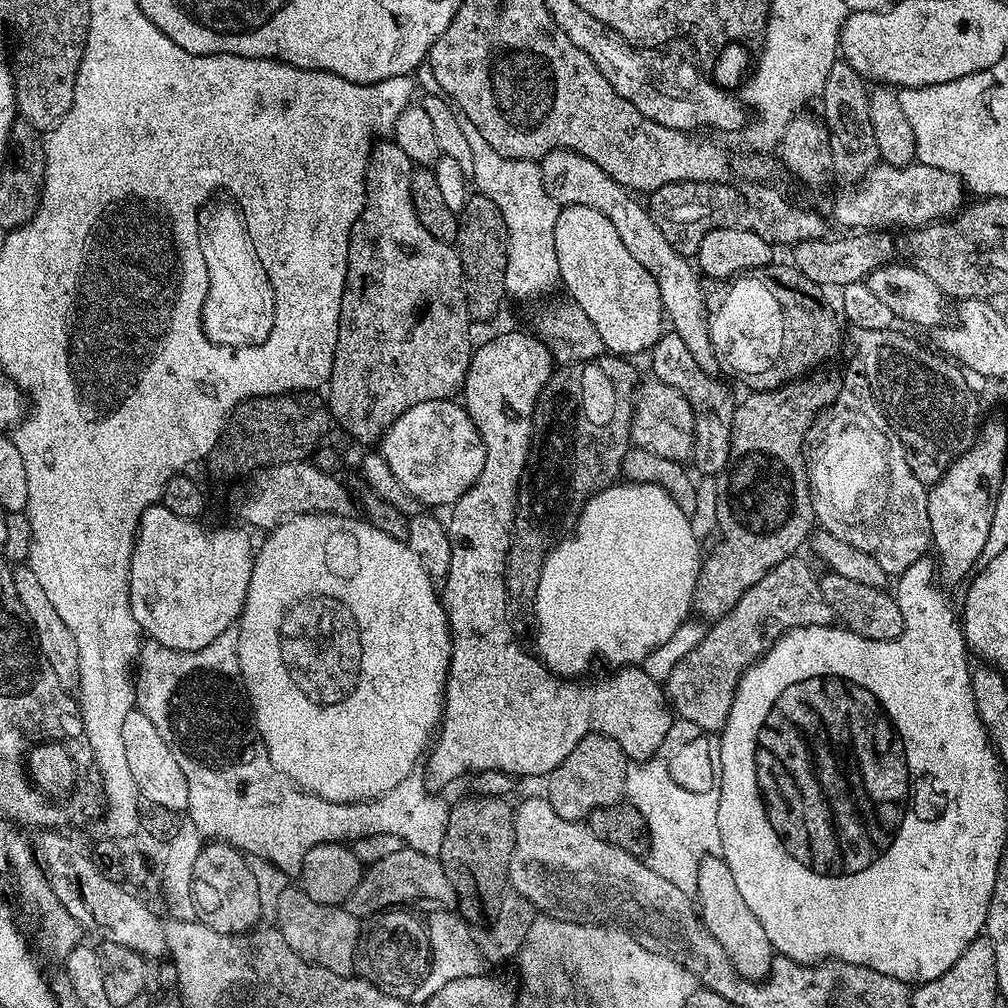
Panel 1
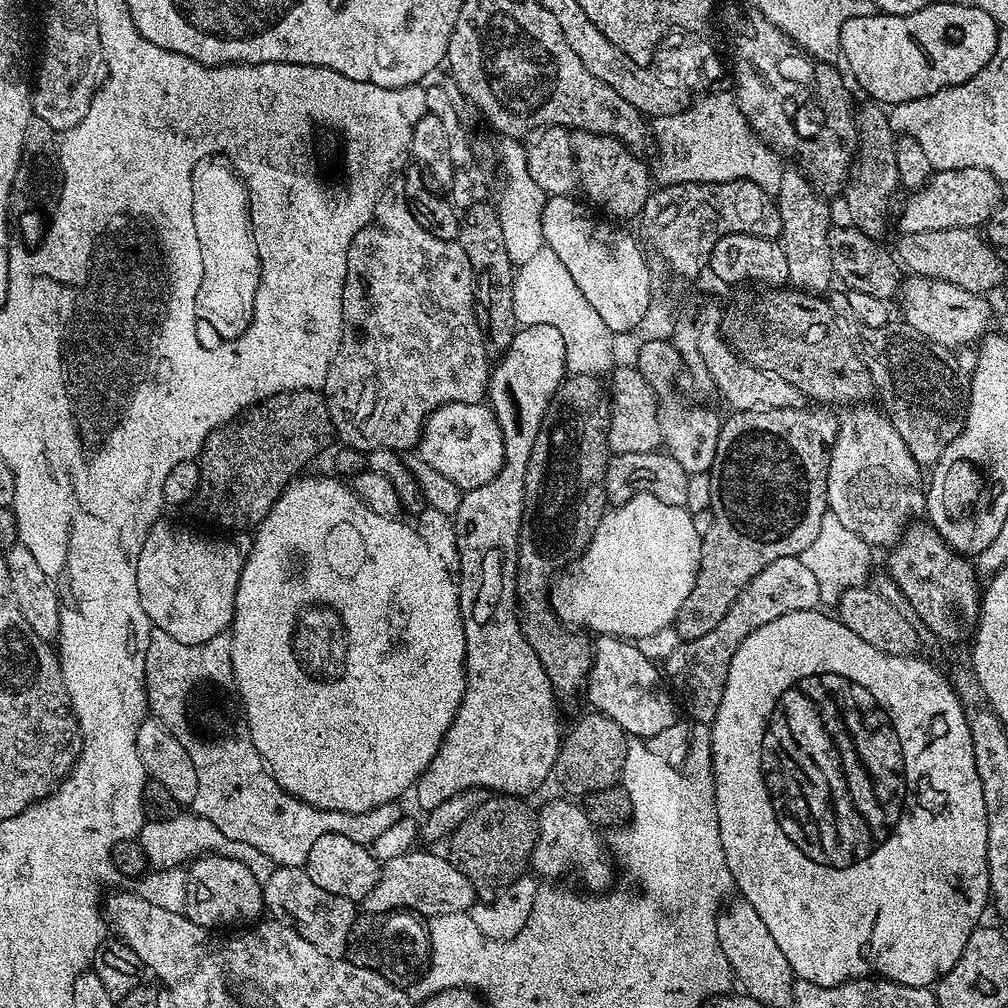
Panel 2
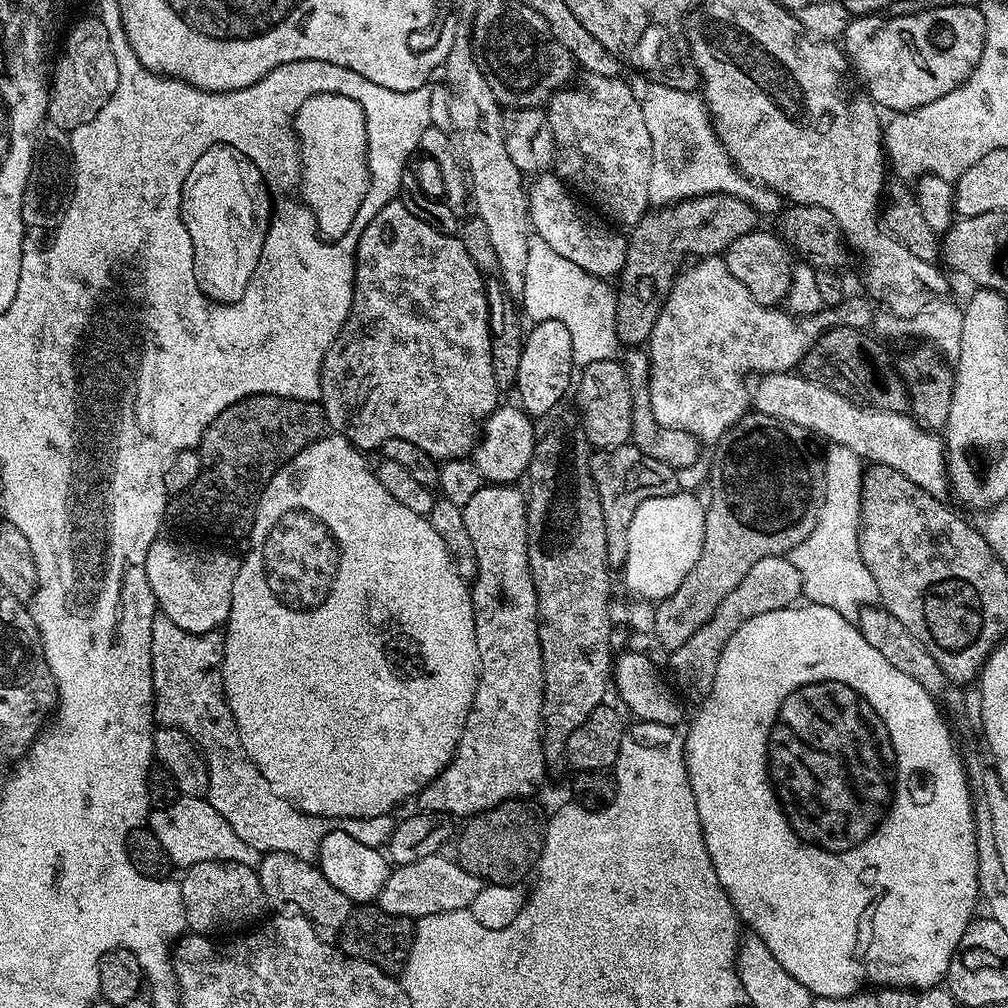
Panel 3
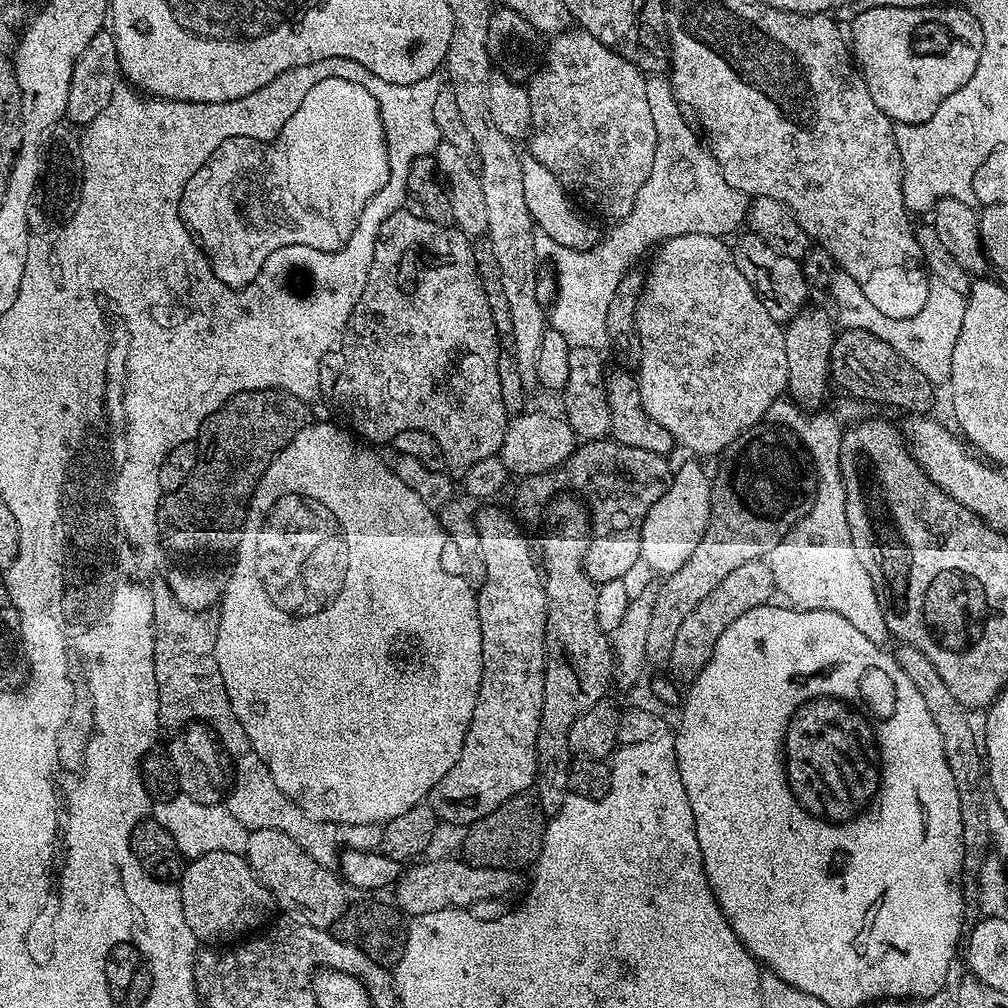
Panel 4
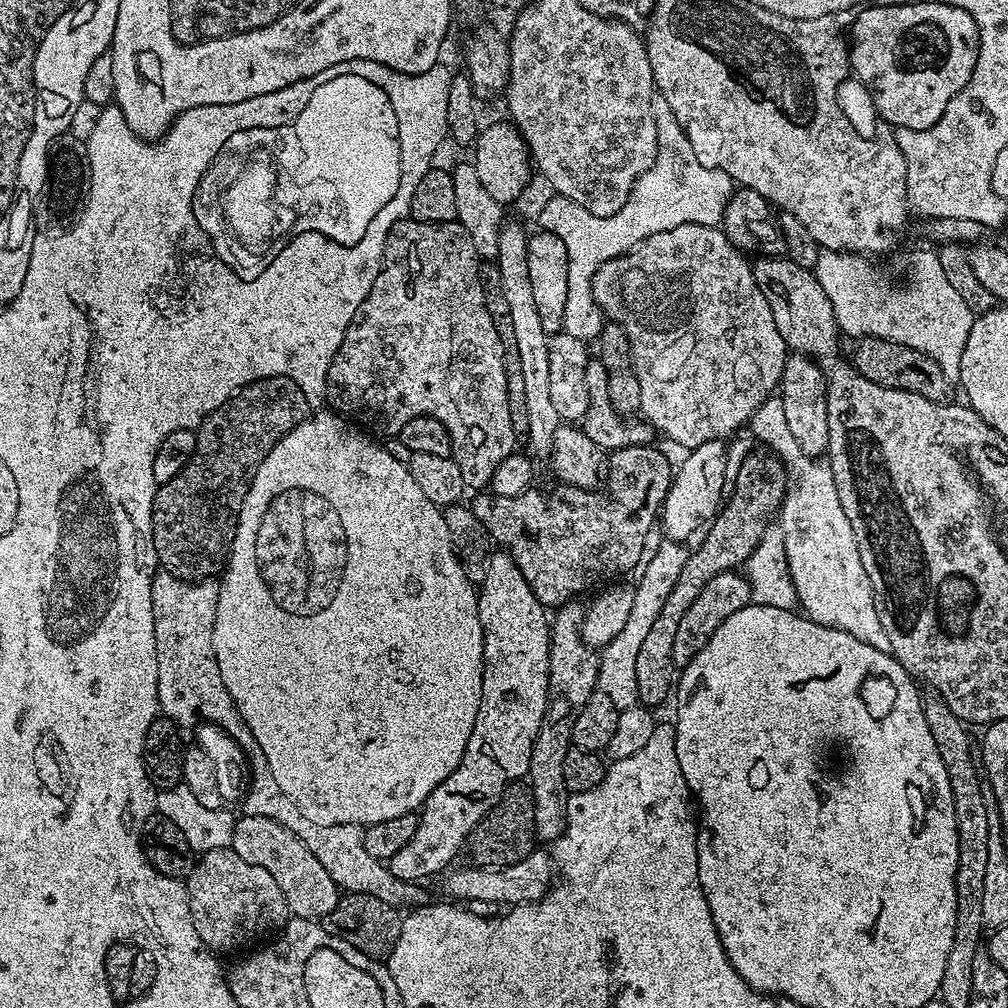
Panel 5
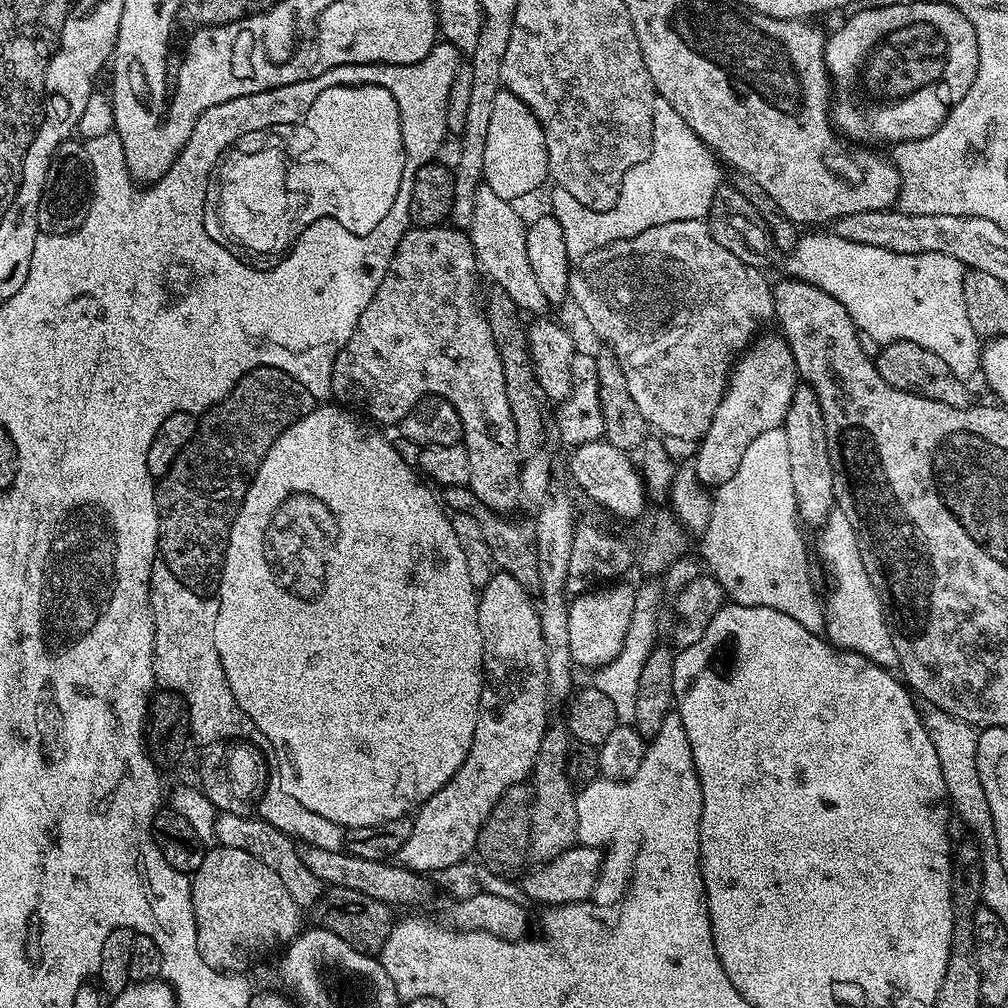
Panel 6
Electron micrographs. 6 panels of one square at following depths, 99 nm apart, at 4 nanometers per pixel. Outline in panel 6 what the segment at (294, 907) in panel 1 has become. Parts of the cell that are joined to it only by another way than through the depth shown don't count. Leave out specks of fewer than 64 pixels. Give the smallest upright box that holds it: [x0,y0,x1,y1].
[214,812,322,909]

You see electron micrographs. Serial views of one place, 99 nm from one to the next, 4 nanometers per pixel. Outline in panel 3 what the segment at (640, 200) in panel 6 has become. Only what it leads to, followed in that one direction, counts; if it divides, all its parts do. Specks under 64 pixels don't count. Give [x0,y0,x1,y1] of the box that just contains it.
[522,74,782,365]

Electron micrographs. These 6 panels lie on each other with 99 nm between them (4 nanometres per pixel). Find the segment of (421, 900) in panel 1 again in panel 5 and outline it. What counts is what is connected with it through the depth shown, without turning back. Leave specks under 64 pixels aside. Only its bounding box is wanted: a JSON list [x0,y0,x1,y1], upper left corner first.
[442,848,556,906]

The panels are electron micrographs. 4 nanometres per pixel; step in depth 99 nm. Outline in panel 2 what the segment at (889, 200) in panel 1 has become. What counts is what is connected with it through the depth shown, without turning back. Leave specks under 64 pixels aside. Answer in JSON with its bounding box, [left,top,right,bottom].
[900,168,1002,232]

